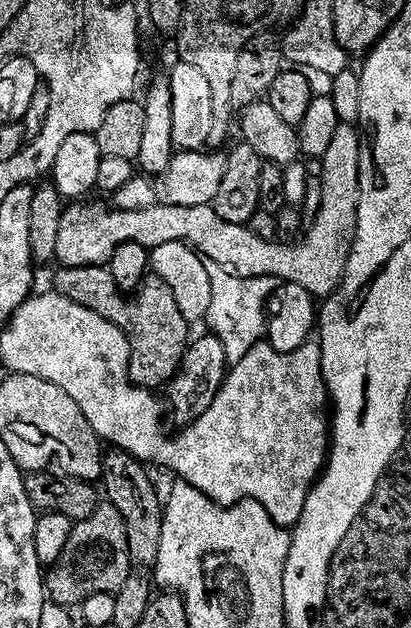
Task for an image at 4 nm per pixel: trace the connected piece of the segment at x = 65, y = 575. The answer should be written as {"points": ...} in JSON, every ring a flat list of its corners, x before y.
{"points":[[101,502,91,518,74,523,71,538,67,538,67,546,63,546,63,554,48,569,47,596,50,601,69,610,73,608,72,604,80,606,95,594,116,594,130,573,127,526,123,526,123,514,119,514,113,504]]}

